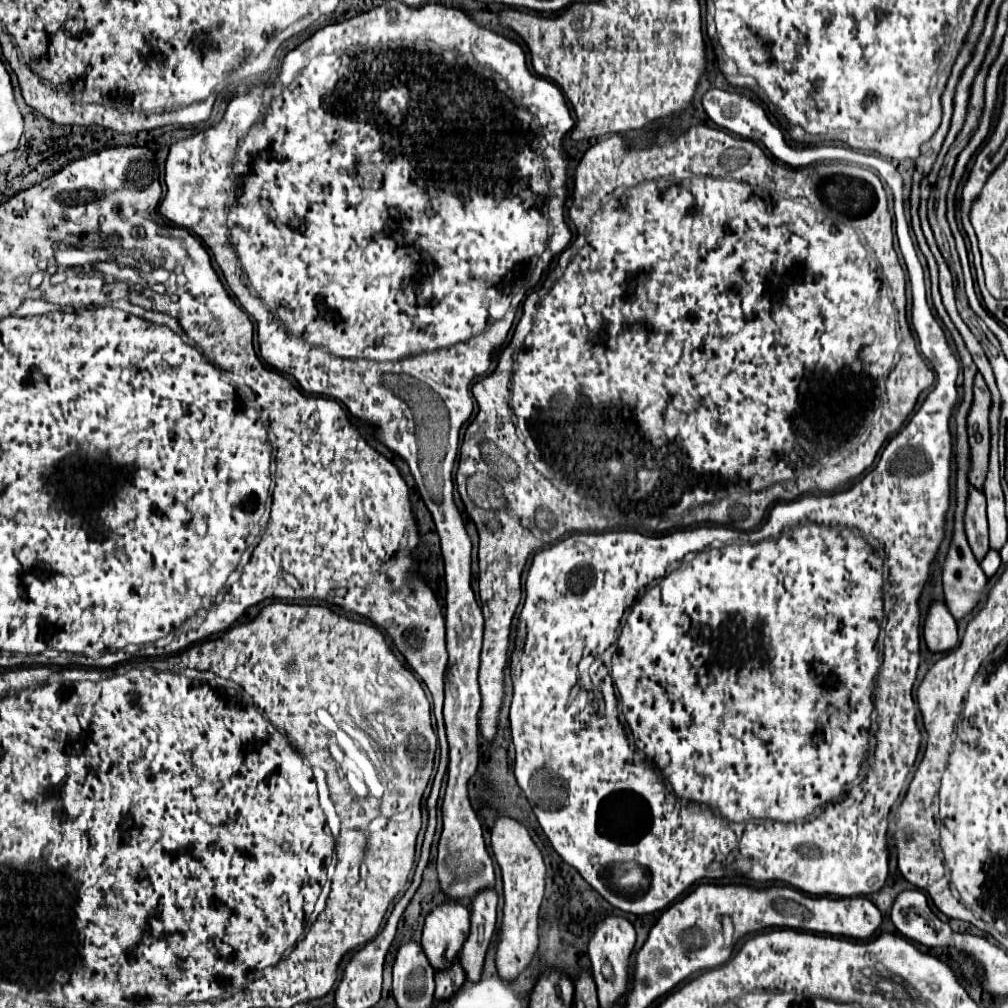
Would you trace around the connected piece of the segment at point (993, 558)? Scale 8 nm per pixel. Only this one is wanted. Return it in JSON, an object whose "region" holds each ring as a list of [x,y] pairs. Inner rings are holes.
{"region":[[[990,549],[988,555],[984,557],[984,561],[980,563],[980,567],[982,567],[982,571],[986,573],[988,579],[996,575],[996,571],[1000,569],[1000,565],[1002,565],[1002,561],[1000,561],[1000,553],[998,553],[998,551],[992,551],[992,549]]]}

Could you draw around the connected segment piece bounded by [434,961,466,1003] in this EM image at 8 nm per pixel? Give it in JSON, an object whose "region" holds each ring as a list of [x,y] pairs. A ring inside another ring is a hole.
{"region":[[[458,961],[448,971],[436,971],[436,993],[434,993],[436,1003],[450,999],[452,993],[456,993],[456,989],[460,989],[464,981],[466,981],[464,969],[460,967]]]}

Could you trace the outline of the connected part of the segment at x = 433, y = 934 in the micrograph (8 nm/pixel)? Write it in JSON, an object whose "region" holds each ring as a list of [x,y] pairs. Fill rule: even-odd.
{"region":[[[448,901],[440,907],[436,907],[428,917],[422,933],[422,951],[426,953],[430,965],[434,969],[444,969],[448,961],[456,961],[466,937],[468,937],[468,927],[470,927],[470,913],[466,907],[462,907],[456,901]]]}

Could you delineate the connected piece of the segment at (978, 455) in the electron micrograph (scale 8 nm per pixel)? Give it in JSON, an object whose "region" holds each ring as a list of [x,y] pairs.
{"region":[[[976,375],[974,381],[974,405],[968,415],[968,437],[972,449],[972,469],[970,469],[970,483],[976,489],[984,487],[984,477],[988,473],[990,461],[990,391],[982,379]]]}

